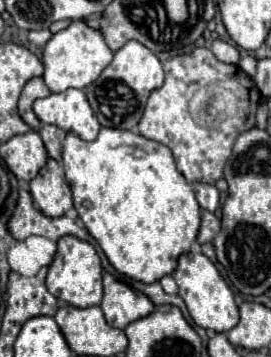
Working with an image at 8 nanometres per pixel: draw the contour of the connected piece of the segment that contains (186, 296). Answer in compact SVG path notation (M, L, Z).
M183 254L179 258L177 270L173 272L173 278L179 286L179 296L185 300L187 310L197 326L213 332L229 332L237 324L239 308L233 300L233 294L225 280L219 276L215 264L205 254Z

